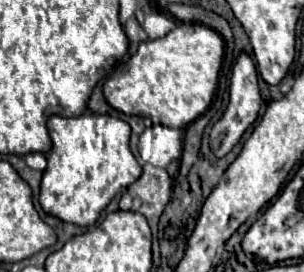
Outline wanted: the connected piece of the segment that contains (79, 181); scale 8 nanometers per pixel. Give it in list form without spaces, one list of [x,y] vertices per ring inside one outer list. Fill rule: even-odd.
[[[52,116],[48,120],[52,150],[48,152],[48,166],[40,186],[40,206],[64,222],[78,226],[92,226],[110,200],[124,192],[134,180],[140,178],[142,166],[134,158],[128,140],[130,126],[114,116]]]

